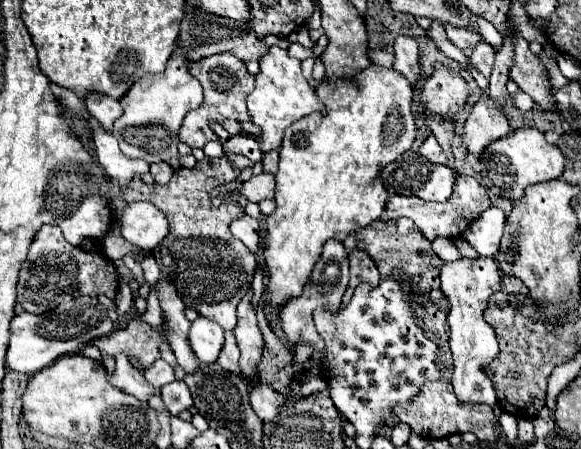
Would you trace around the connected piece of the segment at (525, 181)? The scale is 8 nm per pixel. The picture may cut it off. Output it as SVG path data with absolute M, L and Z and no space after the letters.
M520 128L518 132L506 136L504 140L490 144L480 158L482 166L482 184L496 196L518 200L524 196L524 190L532 184L558 180L564 172L564 156L558 146L546 142L544 134L536 128Z

